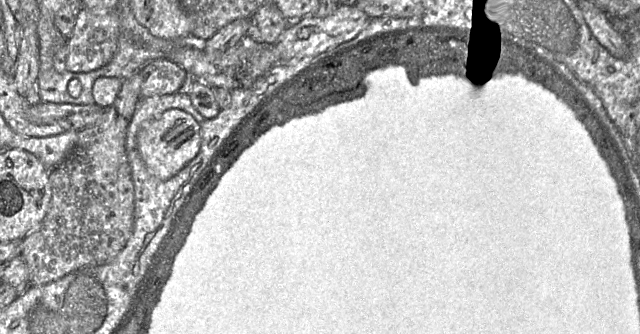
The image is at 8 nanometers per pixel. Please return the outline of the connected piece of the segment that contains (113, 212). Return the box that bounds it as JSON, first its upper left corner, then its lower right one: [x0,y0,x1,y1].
[20,71,140,286]

